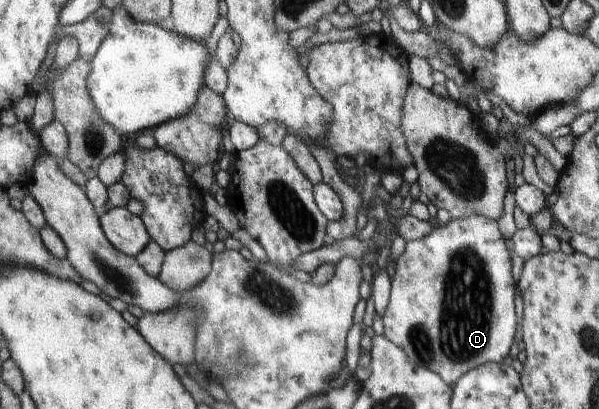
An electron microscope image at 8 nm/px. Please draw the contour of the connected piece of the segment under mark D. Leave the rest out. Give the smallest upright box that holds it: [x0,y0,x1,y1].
[381,214,518,387]

